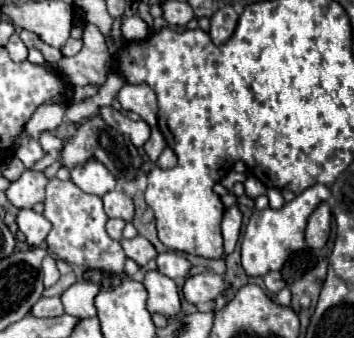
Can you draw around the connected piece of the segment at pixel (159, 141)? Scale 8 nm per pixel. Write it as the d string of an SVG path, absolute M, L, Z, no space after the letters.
M151 132L151 138L145 142L145 152L147 152L147 156L151 158L151 162L155 162L155 160L159 158L159 154L163 152L165 146L167 146L167 144L165 144L163 134L161 134L161 132Z

